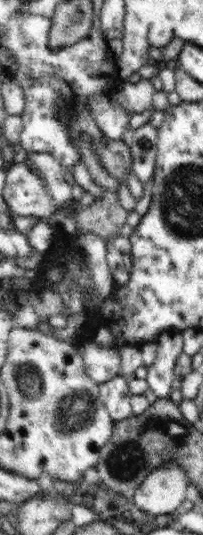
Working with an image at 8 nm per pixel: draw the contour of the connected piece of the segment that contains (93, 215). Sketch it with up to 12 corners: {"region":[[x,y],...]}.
{"region":[[106,189],[76,214],[76,233],[119,235],[128,212]]}

